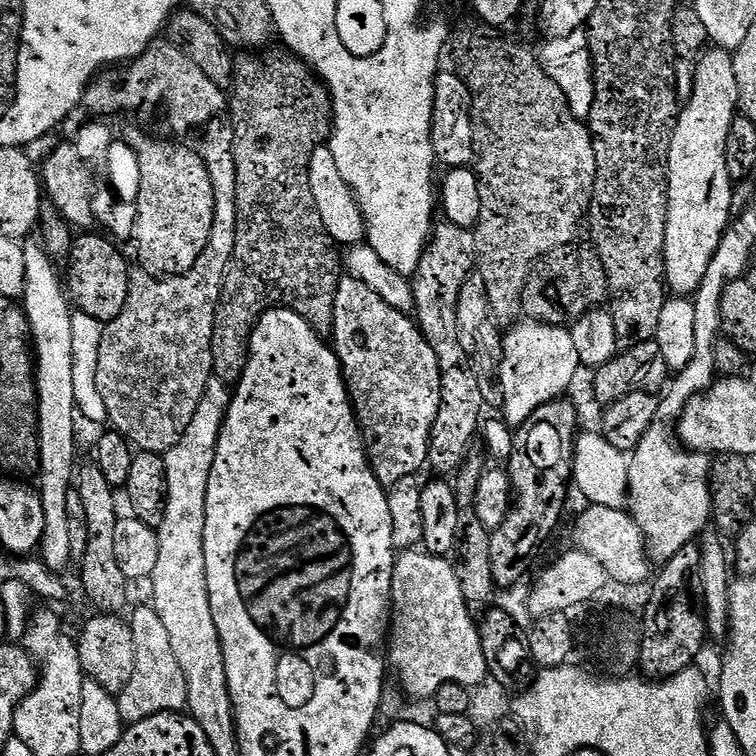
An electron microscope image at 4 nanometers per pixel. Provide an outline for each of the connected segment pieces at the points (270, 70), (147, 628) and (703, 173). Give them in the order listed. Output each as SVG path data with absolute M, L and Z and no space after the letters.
M265 51L263 53L264 60L251 60L251 55L248 54L240 54L235 57L233 66L232 66L232 87L230 89L230 119L234 125L234 146L232 149L234 150L234 158L236 159L236 173L238 174L238 238L234 242L234 254L232 255L232 261L230 262L230 266L228 267L228 273L226 274L226 278L224 279L224 289L222 290L222 294L220 295L220 305L216 308L216 317L214 318L214 334L212 335L212 371L214 373L215 379L224 381L225 384L232 386L237 383L240 379L240 375L244 372L244 367L246 366L246 362L248 361L248 343L250 342L250 338L252 337L253 330L256 329L256 324L260 320L260 315L263 312L268 311L270 305L273 302L279 302L285 308L292 308L295 312L301 316L308 325L315 332L319 332L321 334L328 334L331 333L332 327L334 326L334 298L338 294L338 286L340 285L340 281L342 279L342 256L340 256L336 251L338 251L337 245L332 241L330 238L330 234L326 230L326 226L322 226L322 214L318 214L318 206L314 206L314 193L310 191L310 174L308 173L308 167L310 166L310 158L314 154L314 150L316 147L323 145L325 141L331 137L332 134L332 97L328 95L328 90L324 86L323 80L320 79L319 76L316 75L315 72L312 71L311 68L308 67L307 64L304 63L303 60L297 58L295 55L289 54L287 51L284 52L268 52Z
M155 607L131 609L130 623L134 630L134 675L130 682L118 693L118 710L125 725L137 724L154 714L163 712L183 713L188 706L186 678L182 674L182 666L178 666L178 658L174 658L174 646L170 646L170 634L158 618Z
M709 47L694 64L690 98L683 101L678 126L668 151L668 217L664 243L664 279L677 297L688 298L702 286L710 258L722 242L734 216L734 181L726 170L726 134L738 115L740 87L734 74L733 53Z

